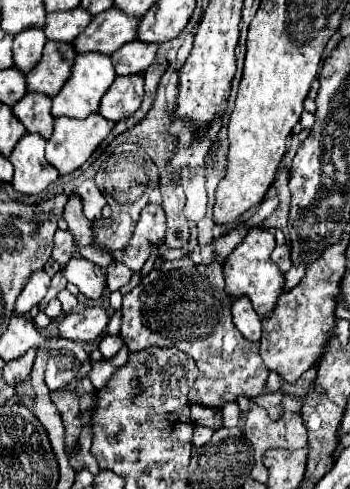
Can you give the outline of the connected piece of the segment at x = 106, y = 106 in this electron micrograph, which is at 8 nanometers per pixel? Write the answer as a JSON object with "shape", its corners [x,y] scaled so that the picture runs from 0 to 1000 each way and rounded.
{"shape":[[[334,157],[289,202],[283,231],[311,247],[374,239],[409,207],[409,157]]]}

